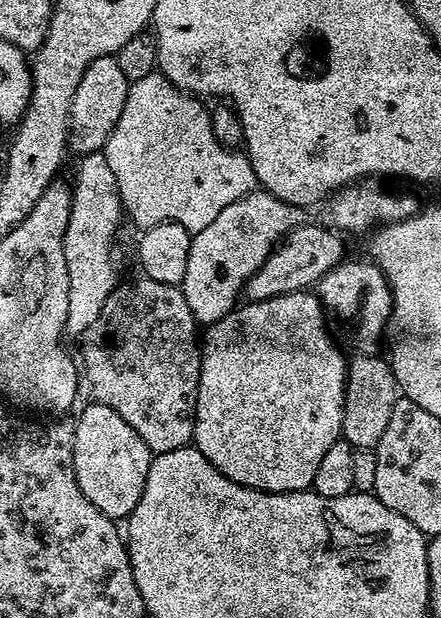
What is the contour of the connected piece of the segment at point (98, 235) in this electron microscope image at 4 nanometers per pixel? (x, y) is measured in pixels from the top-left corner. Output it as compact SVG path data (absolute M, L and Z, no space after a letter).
M106 152L84 153L78 158L79 170L75 173L71 191L69 227L65 231L65 267L69 267L69 311L65 319L64 334L68 338L82 338L89 323L101 315L105 299L117 284L115 261L111 258L111 248L115 245L115 232L119 220L124 220L125 210L117 191L117 179L109 168Z

